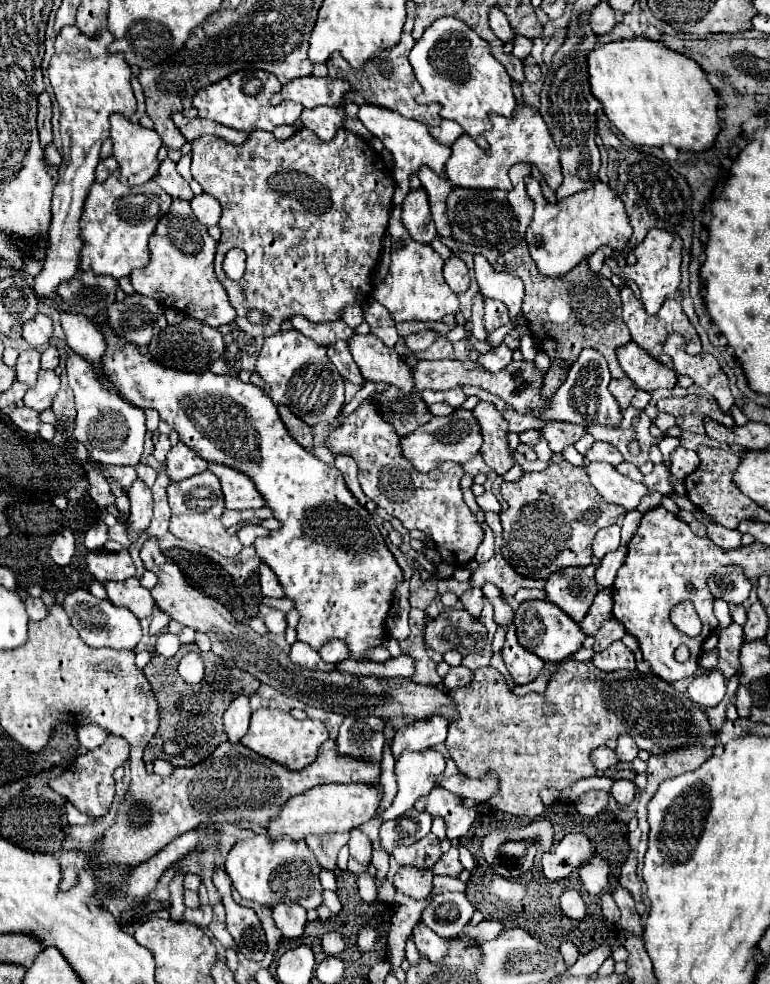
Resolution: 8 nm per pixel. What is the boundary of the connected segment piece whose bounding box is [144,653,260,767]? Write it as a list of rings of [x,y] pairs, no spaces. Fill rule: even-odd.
[[[176,653],[170,659],[164,659],[162,655],[154,655],[152,661],[144,667],[144,675],[150,681],[156,699],[160,703],[160,727],[156,731],[156,735],[150,739],[150,743],[146,745],[144,751],[144,761],[152,761],[156,757],[170,761],[174,767],[190,767],[200,763],[202,759],[206,759],[222,741],[226,741],[226,731],[222,725],[222,715],[228,709],[230,701],[234,699],[236,693],[246,691],[246,693],[254,693],[260,685],[260,681],[256,677],[252,677],[250,673],[242,671],[236,663],[232,661],[224,661],[222,657],[214,655],[214,653],[200,653],[204,659],[204,679],[198,685],[188,685],[180,675],[178,675],[178,661],[182,659],[184,653]],[[174,741],[180,745],[180,755],[172,757],[168,753],[164,753],[164,743]]]

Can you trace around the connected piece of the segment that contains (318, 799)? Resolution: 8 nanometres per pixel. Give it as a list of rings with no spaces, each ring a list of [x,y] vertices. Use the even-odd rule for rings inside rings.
[[[340,783],[340,785],[318,785],[312,787],[306,793],[294,795],[280,811],[276,819],[270,821],[268,833],[272,839],[276,837],[292,837],[292,839],[304,839],[306,835],[324,835],[324,833],[342,833],[352,831],[354,827],[370,821],[382,801],[382,785],[368,785],[368,783]]]

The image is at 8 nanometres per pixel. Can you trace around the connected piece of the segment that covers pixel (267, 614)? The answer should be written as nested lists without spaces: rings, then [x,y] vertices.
[[[260,605],[258,617],[264,621],[264,625],[268,627],[270,633],[274,633],[274,635],[282,635],[284,633],[284,629],[286,629],[286,613],[270,609],[266,605]]]

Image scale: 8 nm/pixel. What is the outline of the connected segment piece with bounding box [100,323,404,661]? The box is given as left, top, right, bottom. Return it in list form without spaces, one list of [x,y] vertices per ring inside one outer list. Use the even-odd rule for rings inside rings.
[[[104,323],[100,325],[106,335],[106,343],[110,343],[102,365],[108,379],[116,385],[120,397],[140,409],[156,409],[160,419],[178,431],[180,441],[194,449],[202,459],[234,467],[236,471],[248,475],[258,487],[262,499],[266,499],[266,507],[272,509],[274,519],[282,523],[282,527],[278,531],[270,531],[268,537],[258,537],[254,541],[254,549],[256,555],[276,573],[286,597],[300,613],[296,627],[298,641],[320,651],[320,647],[328,641],[340,639],[348,645],[350,659],[368,661],[364,655],[370,649],[380,647],[388,635],[386,621],[394,603],[394,589],[404,581],[404,575],[396,563],[396,557],[386,547],[372,513],[350,493],[342,473],[336,467],[320,461],[314,453],[298,445],[294,437],[290,437],[286,425],[282,425],[278,407],[264,389],[252,383],[242,383],[238,377],[230,375],[214,375],[210,371],[196,375],[162,367],[154,363],[150,355],[140,353],[138,347],[116,337],[110,327]]]

